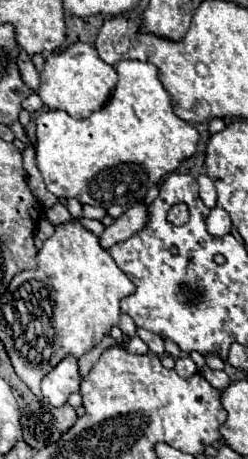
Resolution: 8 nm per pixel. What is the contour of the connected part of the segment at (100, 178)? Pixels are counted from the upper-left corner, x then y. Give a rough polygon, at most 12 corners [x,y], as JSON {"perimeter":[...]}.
{"perimeter":[[157,67],[87,119],[41,111],[45,187],[133,205],[197,149]]}

